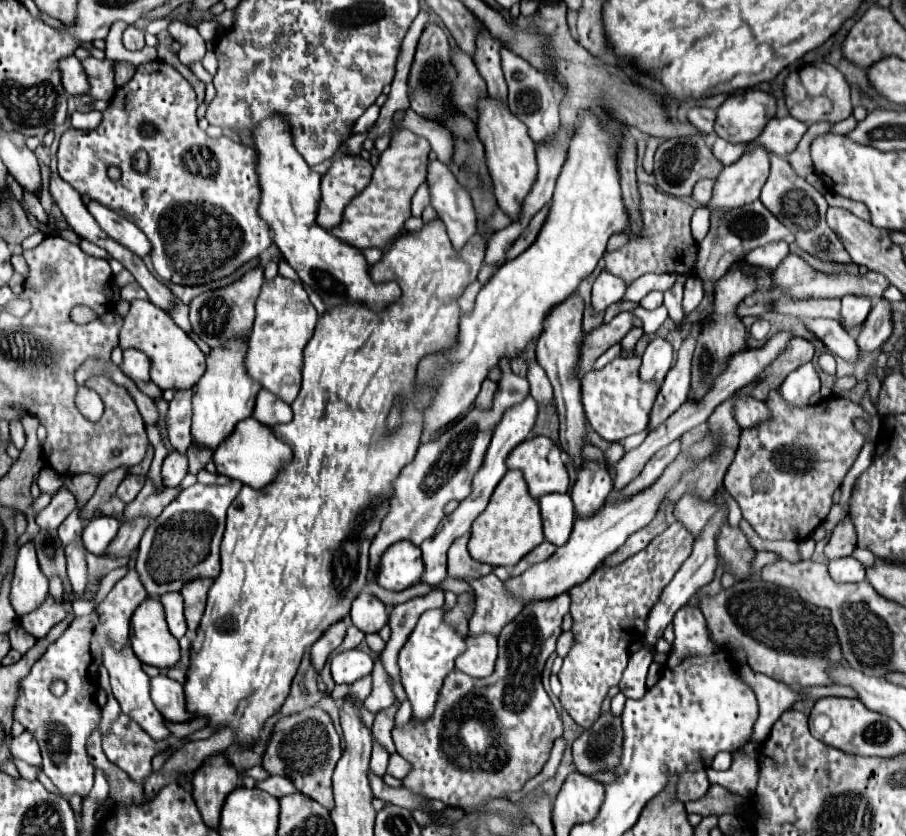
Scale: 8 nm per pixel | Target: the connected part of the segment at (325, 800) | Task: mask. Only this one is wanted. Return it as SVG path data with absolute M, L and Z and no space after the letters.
M313 706L303 710L295 716L287 716L277 722L267 752L263 756L263 768L271 774L287 776L299 788L299 792L307 794L309 798L317 800L325 808L333 808L333 794L331 794L331 776L335 764L341 756L339 734L333 728L333 722L327 712Z

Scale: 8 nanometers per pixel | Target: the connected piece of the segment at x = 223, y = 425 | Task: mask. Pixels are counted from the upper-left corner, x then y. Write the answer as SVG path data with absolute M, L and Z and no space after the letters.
M231 340L225 348L213 348L211 356L207 358L207 370L201 380L193 386L195 400L193 400L193 448L197 450L215 450L223 440L227 440L235 426L249 418L255 408L257 392L261 390L255 380L251 380L243 368L243 352L247 350L247 342Z

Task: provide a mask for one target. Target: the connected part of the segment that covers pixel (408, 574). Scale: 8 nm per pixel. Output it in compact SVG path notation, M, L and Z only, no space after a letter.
M395 542L381 558L377 570L379 586L387 590L405 590L423 578L425 566L419 546L411 542Z

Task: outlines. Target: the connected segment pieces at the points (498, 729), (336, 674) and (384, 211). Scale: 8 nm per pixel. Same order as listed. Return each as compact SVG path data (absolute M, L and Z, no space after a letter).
M567 592L555 600L547 600L547 604L531 604L531 608L523 608L521 614L499 634L499 658L495 672L489 678L475 680L459 670L451 672L451 676L443 682L443 692L439 692L435 716L427 720L423 728L411 728L411 722L403 728L393 728L397 752L413 764L413 770L403 780L403 788L429 800L441 800L451 808L481 810L489 800L521 792L523 784L541 772L549 760L553 742L563 734L561 718L541 684L541 672L545 660L555 652L565 612L569 612Z
M361 650L335 654L331 660L331 674L337 684L353 684L355 680L373 672L373 658Z
M399 130L391 138L389 148L379 156L367 188L351 200L351 204L345 208L341 224L331 228L331 232L355 248L387 248L403 232L405 222L411 218L411 198L427 180L429 152L431 148L427 140L415 136L413 132Z

